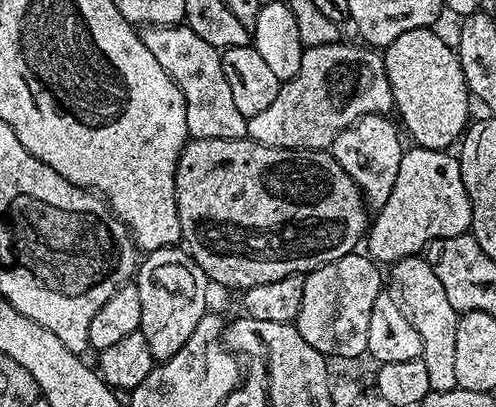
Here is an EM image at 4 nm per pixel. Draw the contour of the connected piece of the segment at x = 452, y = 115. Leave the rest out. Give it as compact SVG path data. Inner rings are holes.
M419 27L402 33L402 37L394 37L382 54L392 102L395 110L400 110L403 130L412 134L411 142L435 151L451 148L451 143L453 146L463 136L470 122L470 92L453 44L447 43L436 29Z

